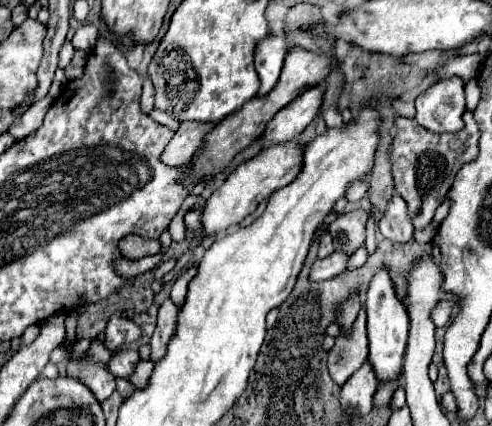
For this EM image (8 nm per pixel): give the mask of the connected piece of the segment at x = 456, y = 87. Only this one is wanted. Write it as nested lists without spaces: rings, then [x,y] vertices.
[[[458,77],[438,81],[416,99],[416,121],[432,133],[460,131],[464,111],[464,81]]]

